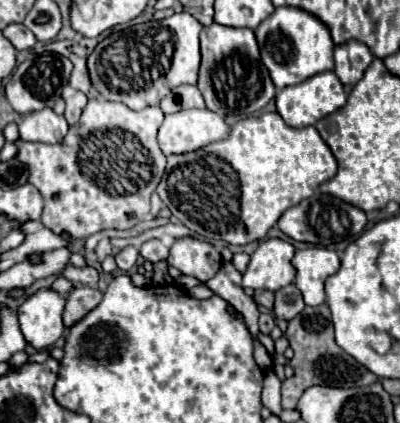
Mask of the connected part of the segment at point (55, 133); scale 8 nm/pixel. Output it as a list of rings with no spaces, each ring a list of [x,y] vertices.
[[[51,108],[31,112],[19,124],[19,136],[29,142],[57,144],[67,134],[67,120],[61,114],[55,114]]]

